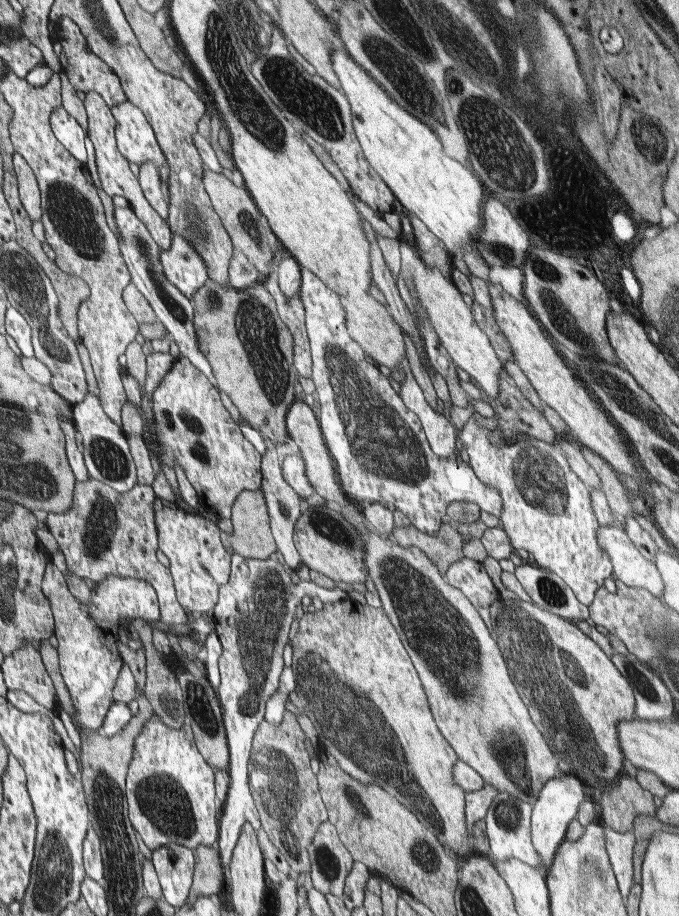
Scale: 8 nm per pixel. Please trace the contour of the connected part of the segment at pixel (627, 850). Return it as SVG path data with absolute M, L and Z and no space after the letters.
M603 827L604 843L606 843L608 859L611 860L612 870L615 871L615 880L624 898L628 897L632 886L634 862L632 862L632 852L634 849L635 837L632 832L616 832L612 828Z

